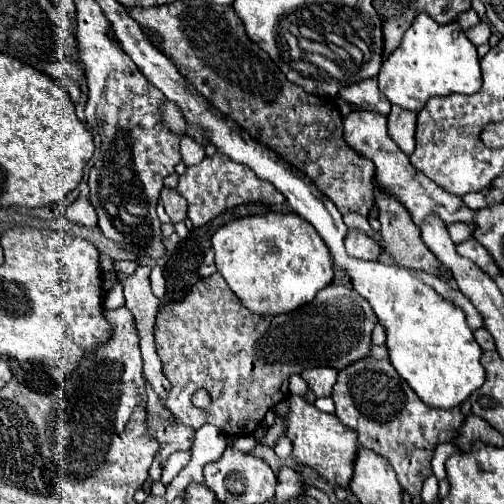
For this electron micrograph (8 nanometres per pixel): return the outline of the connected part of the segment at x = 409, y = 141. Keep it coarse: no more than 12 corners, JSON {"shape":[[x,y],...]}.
{"shape":[[392,105],[388,135],[406,155],[414,149],[416,113]]}

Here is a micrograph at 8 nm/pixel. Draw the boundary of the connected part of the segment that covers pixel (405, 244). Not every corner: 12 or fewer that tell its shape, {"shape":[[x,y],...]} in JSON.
{"shape":[[374,189],[382,247],[406,269],[438,273],[440,261],[394,197]]}

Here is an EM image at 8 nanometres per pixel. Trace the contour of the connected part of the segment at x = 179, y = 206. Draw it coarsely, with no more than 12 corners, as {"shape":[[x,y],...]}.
{"shape":[[162,189],[164,203],[172,223],[186,219],[188,203],[176,189]]}

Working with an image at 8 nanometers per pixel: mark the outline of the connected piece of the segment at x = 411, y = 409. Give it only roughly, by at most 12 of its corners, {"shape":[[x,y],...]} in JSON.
{"shape":[[388,359],[344,367],[330,397],[362,447],[418,495],[464,415],[420,401]]}

